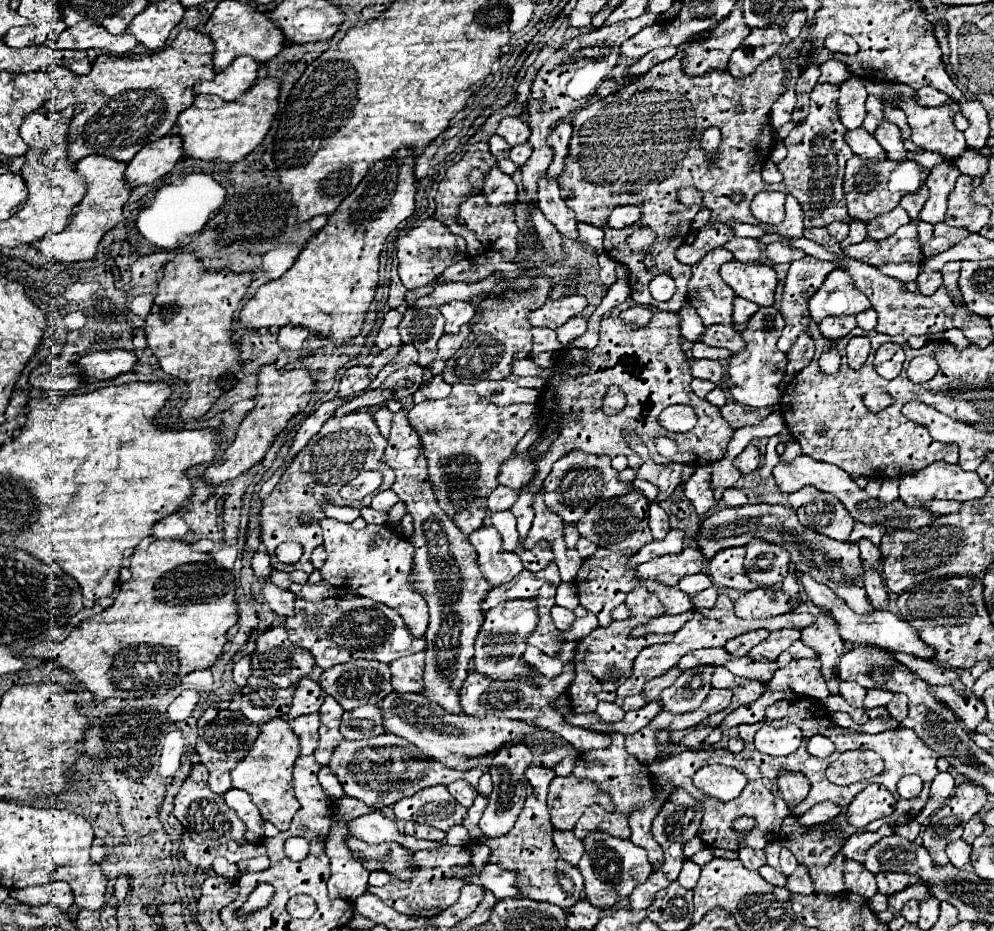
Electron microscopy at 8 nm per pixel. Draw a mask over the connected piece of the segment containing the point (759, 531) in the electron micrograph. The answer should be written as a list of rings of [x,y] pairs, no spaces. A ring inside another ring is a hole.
[[[754,504],[754,506],[736,506],[736,508],[716,510],[700,522],[700,528],[694,536],[696,536],[696,542],[700,542],[700,548],[704,548],[704,556],[708,556],[708,560],[724,548],[746,546],[752,538],[778,544],[790,554],[790,562],[800,574],[808,574],[816,582],[826,584],[854,612],[862,614],[862,612],[872,610],[872,606],[868,604],[866,592],[864,592],[864,584],[862,584],[862,566],[860,566],[862,562],[860,562],[858,546],[854,542],[836,542],[828,536],[822,536],[802,526],[792,508]]]

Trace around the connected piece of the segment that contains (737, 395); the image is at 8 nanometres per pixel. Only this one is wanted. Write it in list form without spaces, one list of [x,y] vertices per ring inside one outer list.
[[[774,306],[760,308],[752,316],[752,320],[748,320],[744,330],[736,328],[740,336],[744,336],[744,342],[746,342],[744,352],[736,352],[732,354],[732,358],[728,358],[728,368],[726,368],[726,374],[728,374],[726,386],[736,402],[752,406],[752,408],[764,408],[764,406],[778,404],[780,400],[778,384],[784,378],[786,362],[788,362],[788,358],[776,348],[782,328],[784,328],[784,318]]]

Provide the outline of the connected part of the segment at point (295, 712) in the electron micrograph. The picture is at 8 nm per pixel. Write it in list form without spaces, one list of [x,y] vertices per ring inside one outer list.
[[[302,678],[298,682],[298,686],[296,686],[288,718],[296,718],[296,716],[302,716],[302,714],[318,712],[322,702],[324,702],[324,698],[322,698],[320,684],[314,682],[314,680],[310,680],[310,678]]]

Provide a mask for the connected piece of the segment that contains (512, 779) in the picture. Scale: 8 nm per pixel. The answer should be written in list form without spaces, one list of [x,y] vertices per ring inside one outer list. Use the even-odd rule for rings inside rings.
[[[506,744],[504,748],[496,750],[496,754],[492,754],[490,776],[494,780],[494,790],[490,794],[488,808],[484,810],[484,814],[480,818],[480,828],[482,828],[486,838],[502,836],[514,826],[514,822],[516,822],[516,818],[524,806],[524,798],[526,798],[522,778],[524,778],[524,772],[528,766],[532,766],[532,752],[526,744]]]

